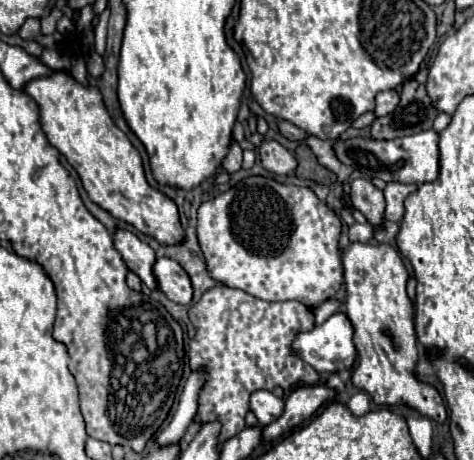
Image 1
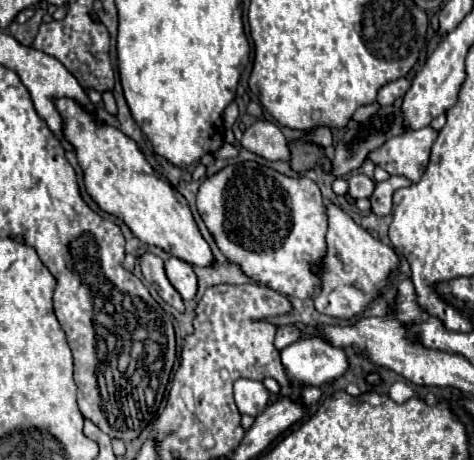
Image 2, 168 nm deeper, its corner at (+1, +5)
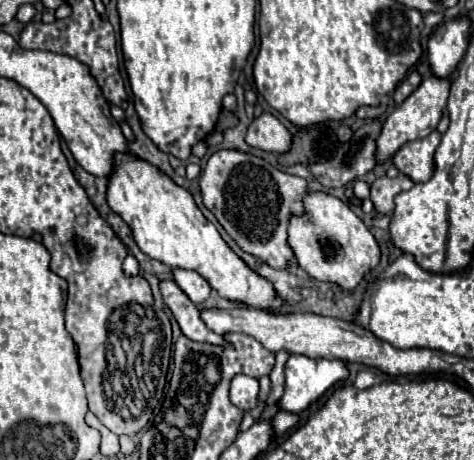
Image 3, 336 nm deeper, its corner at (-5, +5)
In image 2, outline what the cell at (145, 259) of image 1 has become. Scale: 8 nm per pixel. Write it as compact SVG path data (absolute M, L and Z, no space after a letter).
M145 252L141 258L141 266L143 266L143 276L147 282L153 284L153 288L157 290L157 294L163 298L163 302L167 302L171 308L177 310L177 314L183 314L185 306L183 306L183 298L181 294L171 286L171 282L165 276L163 270L163 260L157 258L151 252Z

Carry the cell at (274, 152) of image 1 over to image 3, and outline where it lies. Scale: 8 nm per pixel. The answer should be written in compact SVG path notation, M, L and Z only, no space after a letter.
M261 114L255 118L247 130L245 142L257 150L275 154L285 154L291 150L291 134L273 114Z

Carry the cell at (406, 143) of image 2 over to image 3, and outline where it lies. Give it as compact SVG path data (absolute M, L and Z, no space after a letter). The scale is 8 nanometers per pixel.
M435 130L421 140L403 144L403 148L399 148L391 160L397 170L409 176L413 182L427 182L433 174L433 152L439 146L439 140L441 134Z

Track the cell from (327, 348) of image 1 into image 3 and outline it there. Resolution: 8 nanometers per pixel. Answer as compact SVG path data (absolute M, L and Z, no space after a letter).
M289 356L285 364L285 394L279 400L281 410L301 412L313 400L323 396L333 384L347 380L349 370L343 360L311 360L307 356Z

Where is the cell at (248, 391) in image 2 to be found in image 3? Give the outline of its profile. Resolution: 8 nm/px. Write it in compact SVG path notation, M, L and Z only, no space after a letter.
M237 374L231 380L231 402L241 410L253 410L259 402L259 380Z

